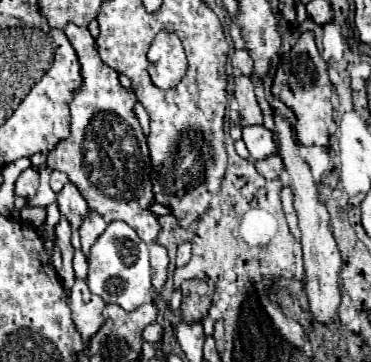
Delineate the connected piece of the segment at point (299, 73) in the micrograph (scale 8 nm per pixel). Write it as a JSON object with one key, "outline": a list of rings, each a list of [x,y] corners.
{"outline":[[[302,32],[302,38],[294,46],[294,50],[288,56],[280,58],[280,64],[276,68],[272,94],[278,96],[280,100],[284,100],[284,104],[294,110],[294,114],[296,114],[294,128],[296,128],[296,136],[298,136],[300,144],[304,144],[304,146],[328,144],[328,136],[330,136],[328,126],[334,120],[332,118],[332,114],[334,114],[334,106],[332,106],[334,86],[328,78],[326,60],[322,58],[322,54],[316,48],[314,32]]]}

